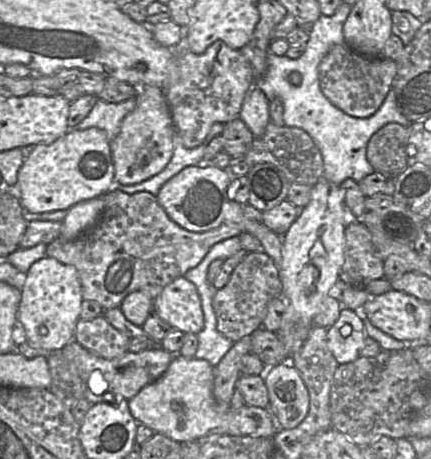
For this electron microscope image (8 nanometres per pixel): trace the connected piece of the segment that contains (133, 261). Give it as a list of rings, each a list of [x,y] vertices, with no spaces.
[[[112,188],[102,196],[105,207],[98,223],[74,240],[55,239],[47,245],[46,257],[75,267],[80,278],[83,299],[96,301],[103,310],[118,308],[123,299],[134,291],[144,291],[155,299],[165,286],[178,277],[184,277],[187,271],[199,265],[215,244],[244,233],[243,226],[235,223],[224,223],[205,232],[185,230],[168,217],[157,198],[149,192],[126,194]]]

